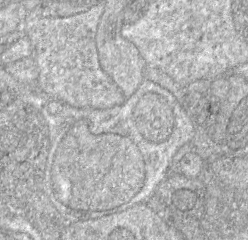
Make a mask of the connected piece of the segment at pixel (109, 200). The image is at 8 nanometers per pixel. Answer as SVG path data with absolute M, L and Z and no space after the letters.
M144 78L133 95L121 105L107 109L77 108L63 104L57 114L47 110L47 101L35 85L34 92L23 92L17 98L37 109L43 116L49 131L50 149L44 176L44 193L60 214L61 221L74 223L96 219L125 211L136 204L146 203L155 194L157 186L171 173L172 160L177 151L190 143L195 134L195 125L180 103L173 106L174 127L170 136L161 143L151 143L139 133L133 120L133 109L138 99L148 90L161 93L161 86Z

